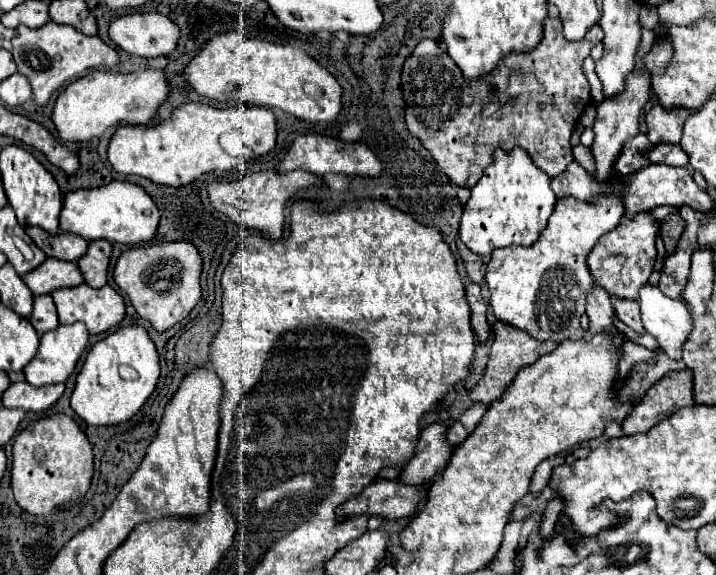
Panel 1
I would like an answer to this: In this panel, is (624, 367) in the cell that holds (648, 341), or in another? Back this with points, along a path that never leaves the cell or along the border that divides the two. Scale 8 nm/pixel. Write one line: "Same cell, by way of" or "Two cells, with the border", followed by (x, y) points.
Two cells, with the border (622, 335), (627, 336), (632, 342), (635, 342), (640, 346), (644, 346), (644, 348), (647, 348), (652, 352)

